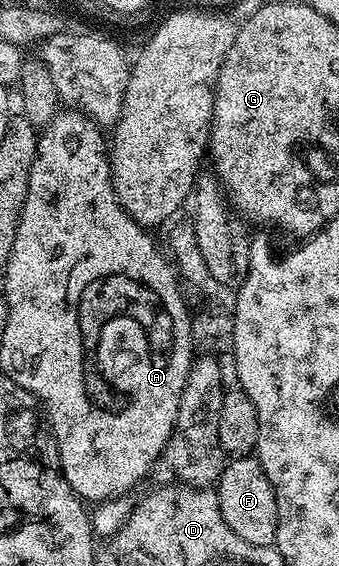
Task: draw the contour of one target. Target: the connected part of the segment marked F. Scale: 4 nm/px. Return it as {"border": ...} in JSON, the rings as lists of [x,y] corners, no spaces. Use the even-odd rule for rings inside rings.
{"border":[[[231,458],[222,470],[222,476],[218,478],[216,490],[220,501],[220,513],[224,513],[224,521],[228,521],[228,529],[232,529],[236,537],[248,541],[248,545],[275,546],[274,538],[278,528],[276,493],[257,458]]]}

